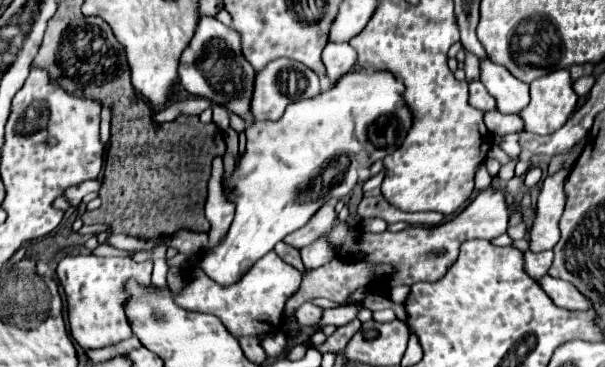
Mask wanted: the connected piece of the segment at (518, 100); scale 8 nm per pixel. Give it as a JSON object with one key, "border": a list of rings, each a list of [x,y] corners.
{"border":[[[480,60],[480,82],[496,98],[498,110],[522,110],[528,104],[528,84],[514,78],[504,66]]]}

